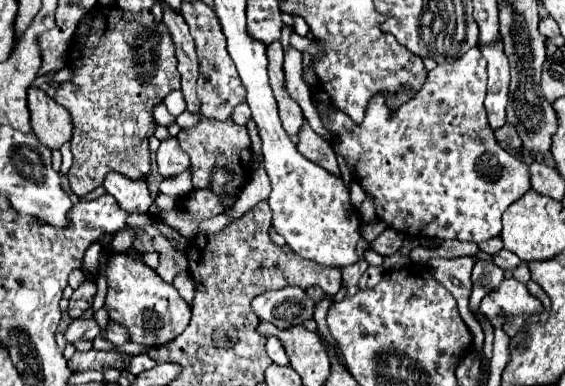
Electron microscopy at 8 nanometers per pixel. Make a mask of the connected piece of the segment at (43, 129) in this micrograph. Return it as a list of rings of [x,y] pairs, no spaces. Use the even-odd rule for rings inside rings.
[[[40,88],[28,90],[28,110],[30,110],[30,124],[36,130],[36,136],[48,148],[60,148],[72,136],[72,122],[68,110],[64,110],[54,98],[50,98]]]

